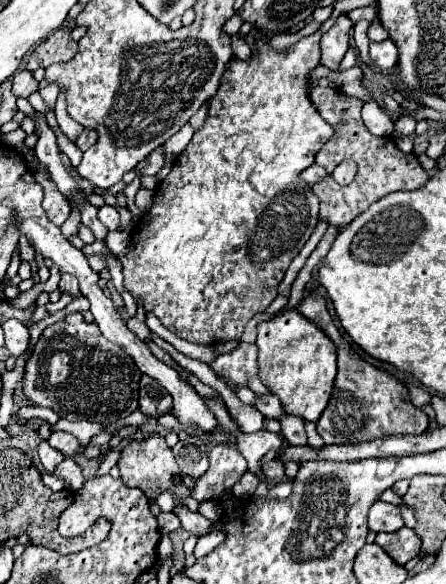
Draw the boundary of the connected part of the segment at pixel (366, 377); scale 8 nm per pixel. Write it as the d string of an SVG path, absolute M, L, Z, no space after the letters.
M307 294L303 302L297 308L305 318L309 318L315 326L319 326L331 342L337 346L337 378L335 378L335 388L331 394L331 400L321 414L317 422L317 432L319 434L335 434L341 438L341 444L355 444L355 442L365 442L365 440L375 440L381 436L391 436L391 434L423 434L429 418L423 410L415 410L415 406L409 400L405 384L401 384L397 378L389 376L383 370L377 370L375 366L367 364L353 348L351 344L341 336L339 328L333 324L327 304L323 296L319 294Z

